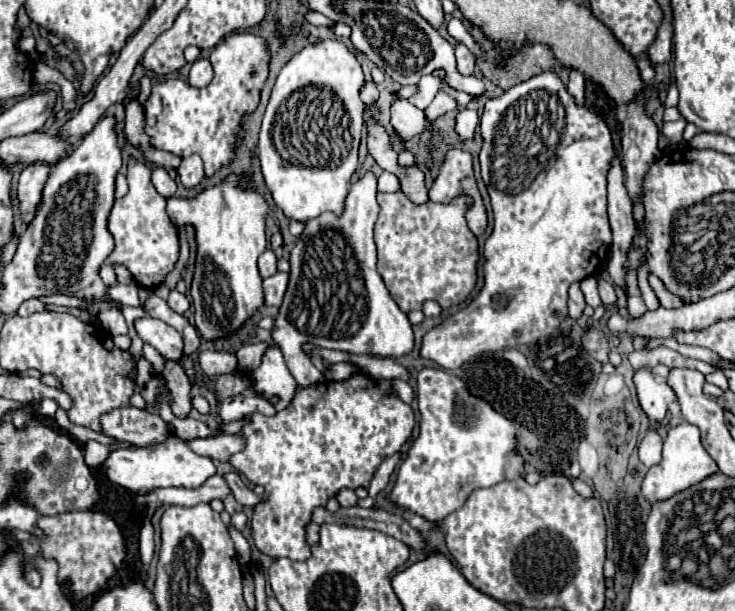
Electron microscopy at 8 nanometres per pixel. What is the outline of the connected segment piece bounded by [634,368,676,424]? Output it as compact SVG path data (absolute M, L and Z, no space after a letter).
M650 368L638 370L634 376L634 382L636 382L638 402L640 402L642 410L648 414L648 418L654 424L660 422L666 416L670 402L676 400L672 388L666 382L658 382L654 378L654 374L650 372Z

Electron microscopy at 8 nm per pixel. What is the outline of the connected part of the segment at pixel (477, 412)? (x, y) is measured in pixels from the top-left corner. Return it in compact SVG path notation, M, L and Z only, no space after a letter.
M424 368L416 378L416 402L420 410L420 434L410 446L408 456L398 470L396 482L388 492L388 500L396 508L438 524L450 512L462 508L476 488L488 488L500 480L516 480L524 474L524 458L516 450L518 432L514 422L496 412L486 400L470 394L466 380L438 368Z

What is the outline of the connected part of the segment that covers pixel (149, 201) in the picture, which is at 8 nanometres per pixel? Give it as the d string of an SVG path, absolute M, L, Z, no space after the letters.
M130 160L128 186L130 192L114 202L108 218L108 230L116 240L116 248L108 260L112 264L124 264L142 288L156 288L178 260L178 230L166 214L166 198L162 198L152 186L150 170L142 160Z

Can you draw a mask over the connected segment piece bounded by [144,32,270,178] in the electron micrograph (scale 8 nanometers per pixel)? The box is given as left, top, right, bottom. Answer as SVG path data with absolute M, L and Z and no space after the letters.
M232 32L214 46L210 62L214 66L214 78L206 88L198 90L180 78L170 78L154 84L144 102L144 132L150 136L150 146L168 150L180 158L200 154L208 178L234 160L242 118L260 104L260 90L268 78L270 52L262 36Z

